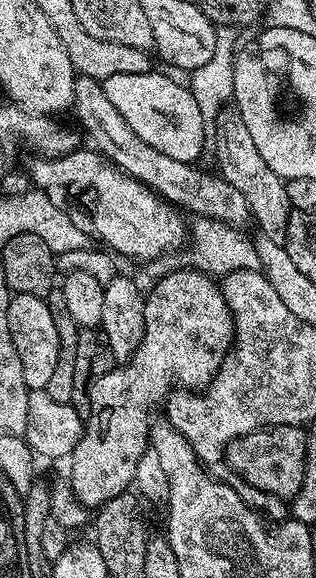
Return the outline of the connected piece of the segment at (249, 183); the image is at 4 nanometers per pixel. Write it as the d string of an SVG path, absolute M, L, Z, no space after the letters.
M221 106L215 115L216 163L220 166L217 167L218 174L230 181L230 185L234 185L234 189L238 189L242 197L246 197L246 205L252 211L251 222L254 227L256 223L259 234L265 239L283 245L286 241L286 221L294 209L285 180L280 179L278 173L274 173L270 165L266 165L266 161L262 161L262 153L258 153L258 148L246 130L246 121L242 121L235 106Z

